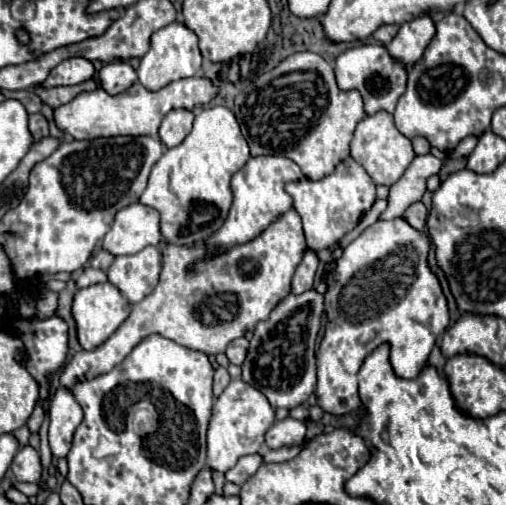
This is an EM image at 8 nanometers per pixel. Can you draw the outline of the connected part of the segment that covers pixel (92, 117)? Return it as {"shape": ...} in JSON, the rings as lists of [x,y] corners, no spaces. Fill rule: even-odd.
{"shape":[[[189,77],[179,79],[175,83],[169,83],[167,87],[159,91],[149,91],[141,83],[133,83],[127,91],[119,95],[107,95],[101,87],[91,93],[79,93],[71,103],[65,103],[63,107],[53,109],[55,125],[69,135],[71,139],[83,141],[83,139],[97,139],[97,137],[117,137],[117,135],[157,135],[159,125],[163,117],[171,109],[195,109],[197,105],[203,105],[213,99],[217,89],[209,79],[203,77]]]}

